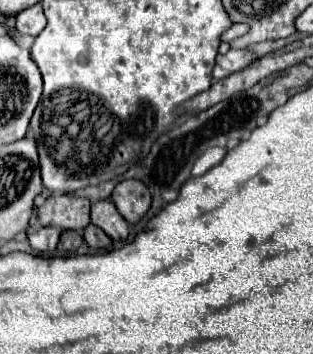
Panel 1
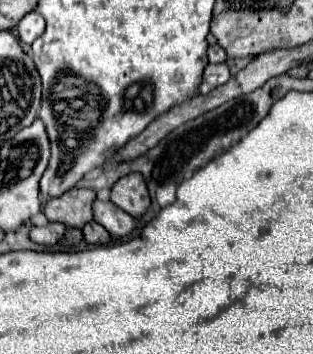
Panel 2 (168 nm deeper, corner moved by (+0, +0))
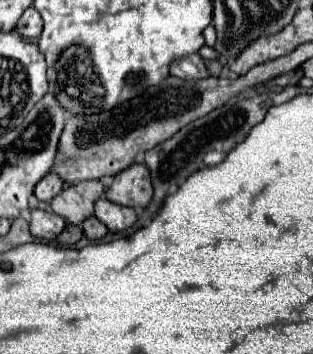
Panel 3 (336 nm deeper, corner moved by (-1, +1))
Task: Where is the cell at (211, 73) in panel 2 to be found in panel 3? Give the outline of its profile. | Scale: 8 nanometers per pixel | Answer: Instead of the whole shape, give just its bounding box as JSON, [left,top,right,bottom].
[171,53,209,81]

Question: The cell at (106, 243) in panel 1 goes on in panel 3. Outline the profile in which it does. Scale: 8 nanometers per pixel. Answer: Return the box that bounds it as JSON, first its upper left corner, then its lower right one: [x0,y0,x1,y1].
[83,217,107,241]

